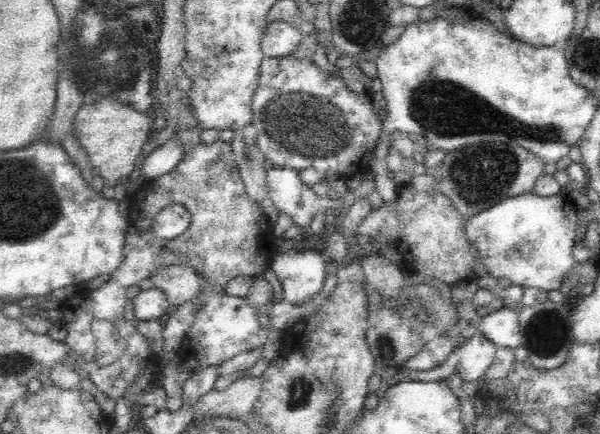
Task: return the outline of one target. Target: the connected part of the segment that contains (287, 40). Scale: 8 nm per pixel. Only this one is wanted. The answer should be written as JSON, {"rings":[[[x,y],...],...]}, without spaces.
{"rings":[[[271,21],[261,38],[263,56],[275,58],[291,55],[302,36],[301,31],[292,22]]]}

